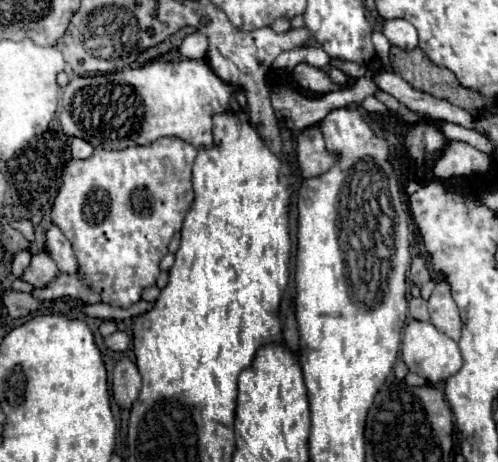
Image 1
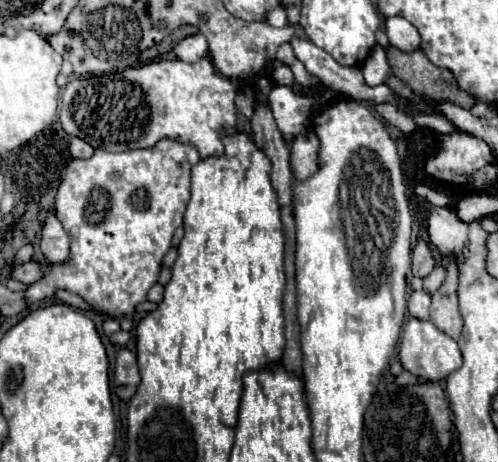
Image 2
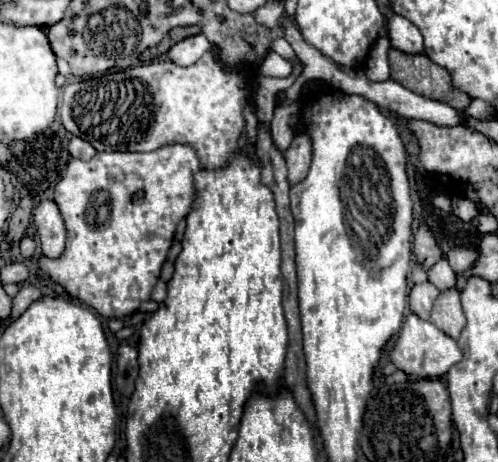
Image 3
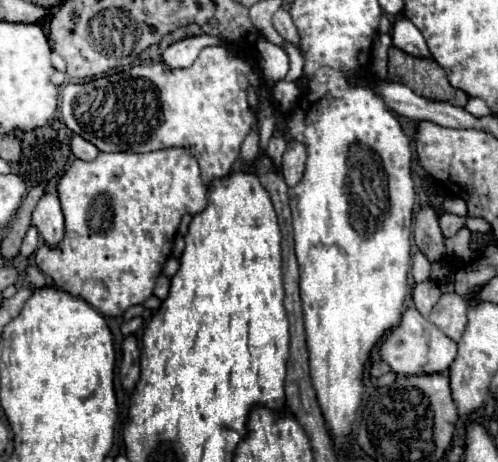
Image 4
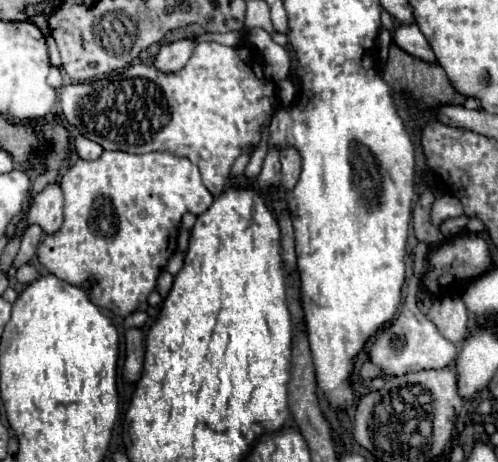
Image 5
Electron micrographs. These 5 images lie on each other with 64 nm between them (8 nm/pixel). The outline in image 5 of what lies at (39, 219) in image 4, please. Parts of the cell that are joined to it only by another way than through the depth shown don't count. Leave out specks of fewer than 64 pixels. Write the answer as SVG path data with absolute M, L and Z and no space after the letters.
M48 184L42 192L34 196L34 202L28 210L28 222L40 224L46 234L52 234L62 224L62 188L60 184Z

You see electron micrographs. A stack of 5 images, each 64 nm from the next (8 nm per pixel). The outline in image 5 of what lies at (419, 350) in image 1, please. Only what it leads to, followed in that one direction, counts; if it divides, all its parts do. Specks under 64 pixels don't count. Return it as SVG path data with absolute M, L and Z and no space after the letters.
M406 298L398 316L382 330L378 330L374 344L368 350L368 360L376 364L384 376L402 376L408 372L446 368L448 364L454 362L456 352L458 348L450 340L440 336L438 328L420 312L416 300Z

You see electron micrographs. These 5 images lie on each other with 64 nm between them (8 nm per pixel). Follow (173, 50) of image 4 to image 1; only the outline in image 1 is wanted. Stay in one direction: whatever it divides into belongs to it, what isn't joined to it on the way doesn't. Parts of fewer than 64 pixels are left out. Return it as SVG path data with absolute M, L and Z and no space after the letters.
M194 32L190 36L186 36L178 48L178 52L184 56L184 58L190 58L190 60L198 60L198 58L204 58L206 56L206 50L208 50L208 38L202 34L202 32Z

